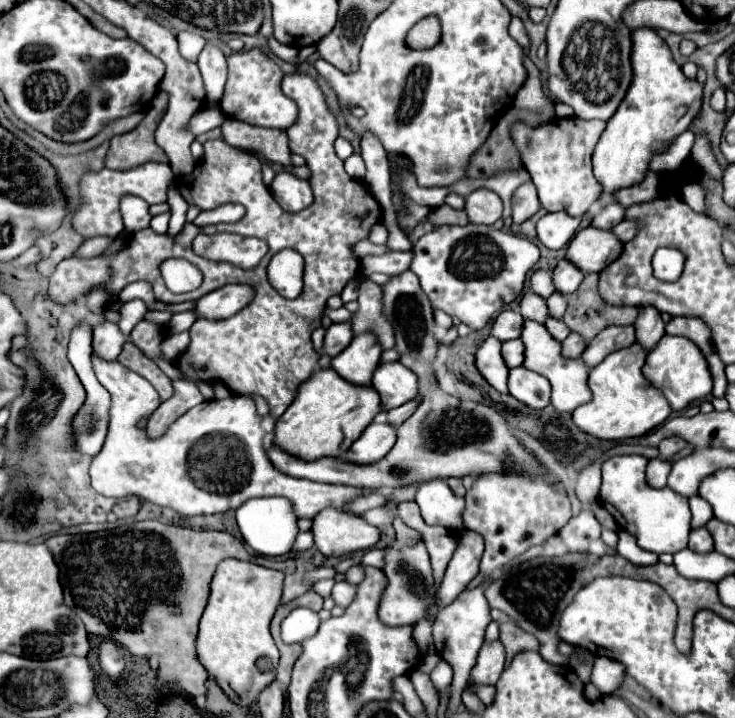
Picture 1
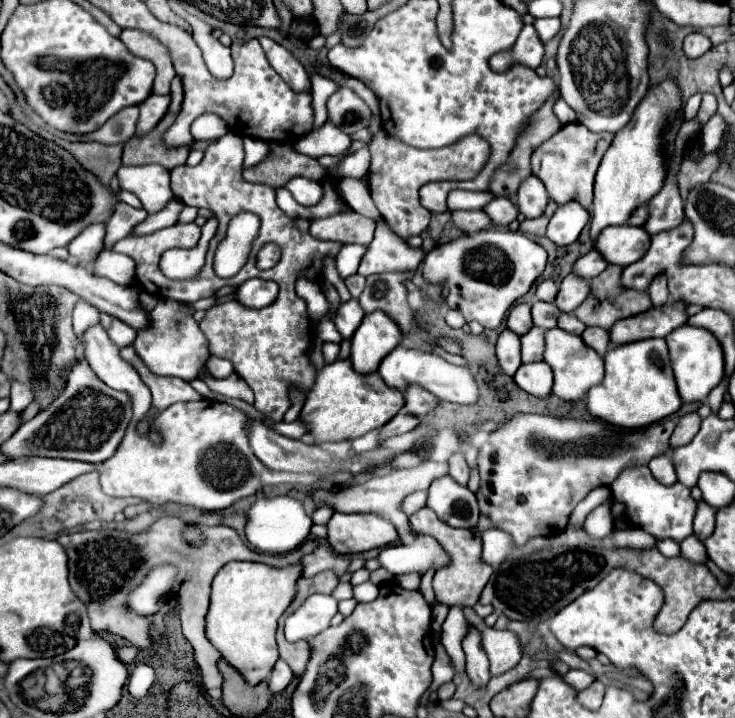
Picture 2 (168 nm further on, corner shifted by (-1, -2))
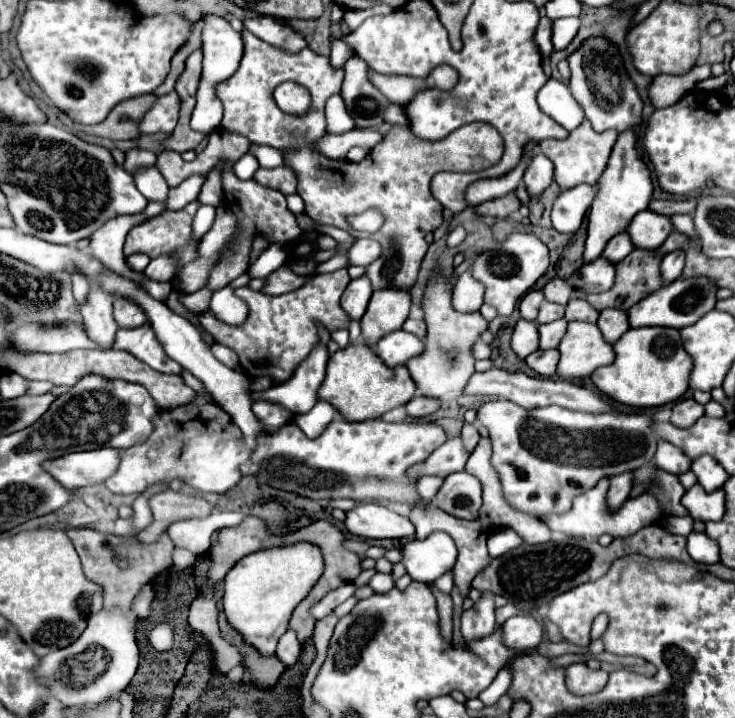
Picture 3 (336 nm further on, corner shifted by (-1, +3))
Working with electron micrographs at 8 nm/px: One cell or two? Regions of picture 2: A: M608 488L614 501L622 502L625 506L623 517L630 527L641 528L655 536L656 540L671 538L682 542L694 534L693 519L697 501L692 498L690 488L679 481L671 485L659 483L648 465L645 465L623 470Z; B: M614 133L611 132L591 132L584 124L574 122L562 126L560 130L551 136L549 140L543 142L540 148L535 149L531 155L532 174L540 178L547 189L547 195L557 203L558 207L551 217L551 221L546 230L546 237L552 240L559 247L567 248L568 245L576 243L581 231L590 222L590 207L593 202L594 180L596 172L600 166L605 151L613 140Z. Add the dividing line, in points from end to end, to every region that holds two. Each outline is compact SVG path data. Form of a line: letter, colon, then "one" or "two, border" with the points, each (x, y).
A: one
B: two, border (558, 205), (567, 200), (576, 199), (588, 210)

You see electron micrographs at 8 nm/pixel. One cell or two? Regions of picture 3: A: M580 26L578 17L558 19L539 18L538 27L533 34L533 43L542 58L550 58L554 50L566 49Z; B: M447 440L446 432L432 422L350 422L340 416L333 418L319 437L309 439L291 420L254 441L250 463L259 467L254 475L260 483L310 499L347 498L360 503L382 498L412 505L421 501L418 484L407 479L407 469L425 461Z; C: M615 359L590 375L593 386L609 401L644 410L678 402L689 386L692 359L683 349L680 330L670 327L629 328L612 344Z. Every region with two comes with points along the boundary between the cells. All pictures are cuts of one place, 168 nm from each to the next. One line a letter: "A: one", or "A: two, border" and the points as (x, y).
A: two, border (552, 19), (550, 21), (550, 41), (554, 49)
B: one
C: one

